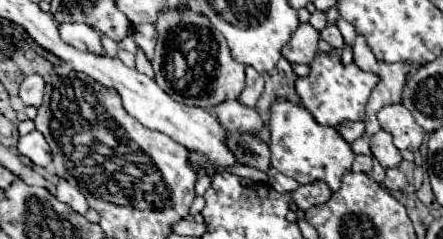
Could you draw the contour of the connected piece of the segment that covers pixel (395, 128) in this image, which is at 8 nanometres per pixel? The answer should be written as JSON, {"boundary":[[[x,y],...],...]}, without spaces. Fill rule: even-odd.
{"boundary":[[[390,104],[384,106],[378,112],[378,120],[382,130],[390,132],[394,136],[394,146],[398,150],[418,150],[424,140],[424,130],[414,122],[410,110],[406,110],[402,104]]]}

